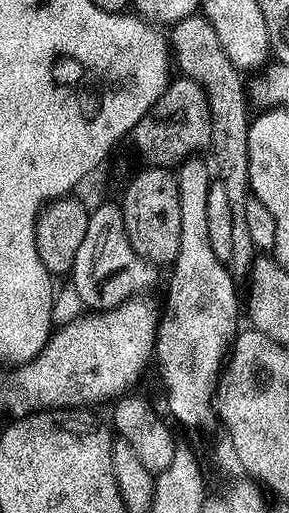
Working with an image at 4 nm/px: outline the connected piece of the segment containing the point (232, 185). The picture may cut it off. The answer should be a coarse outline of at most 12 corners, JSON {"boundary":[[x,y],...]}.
{"boundary":[[204,16],[174,22],[175,66],[205,90],[216,177],[231,204],[230,274],[257,249],[247,223],[251,113],[242,71]]}

